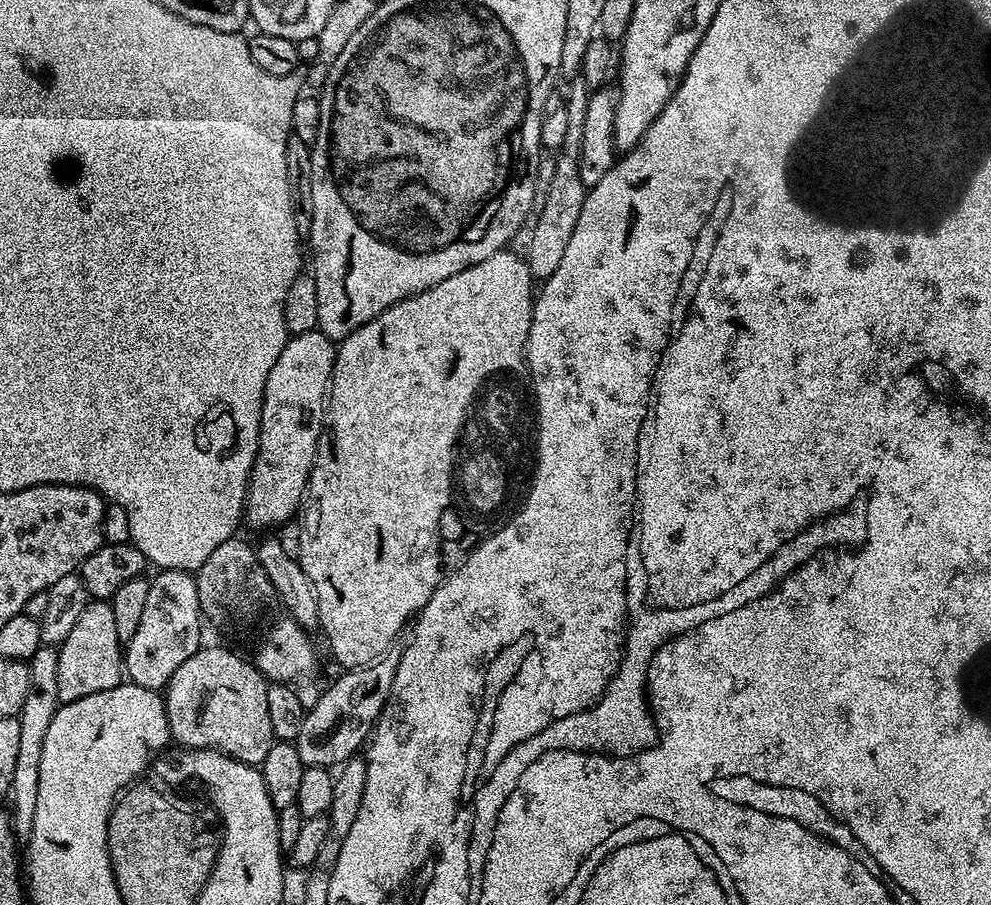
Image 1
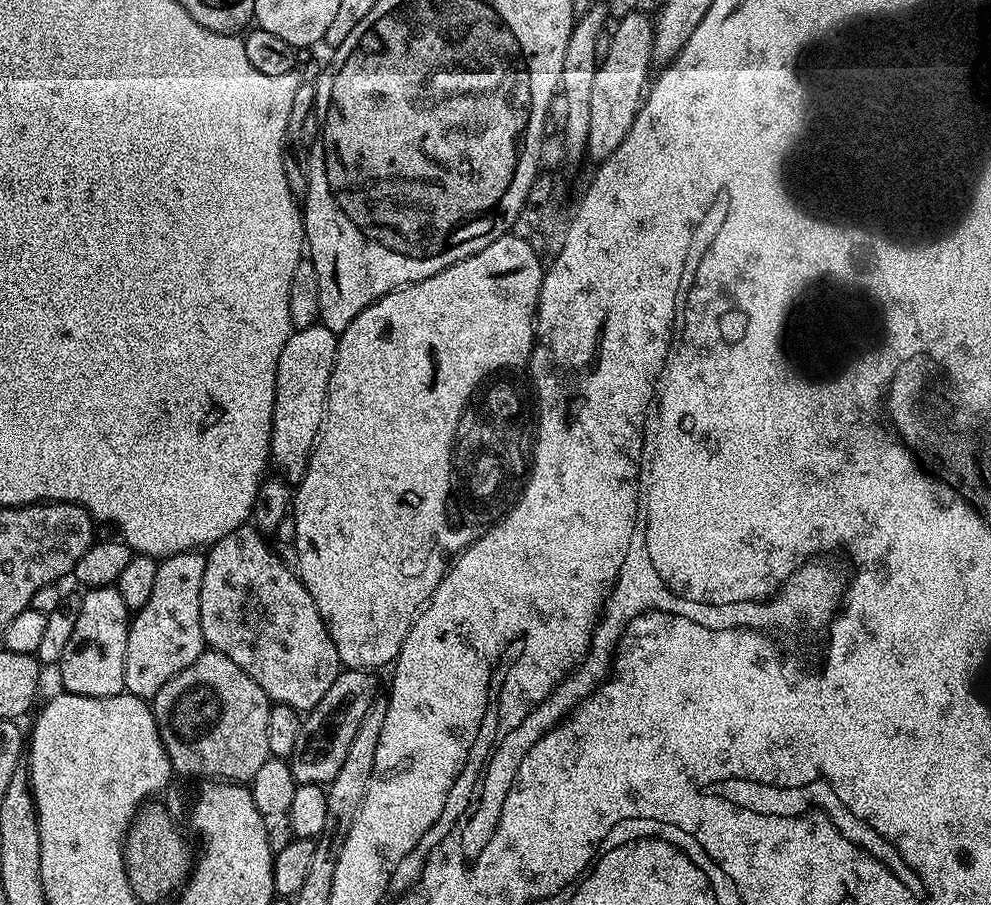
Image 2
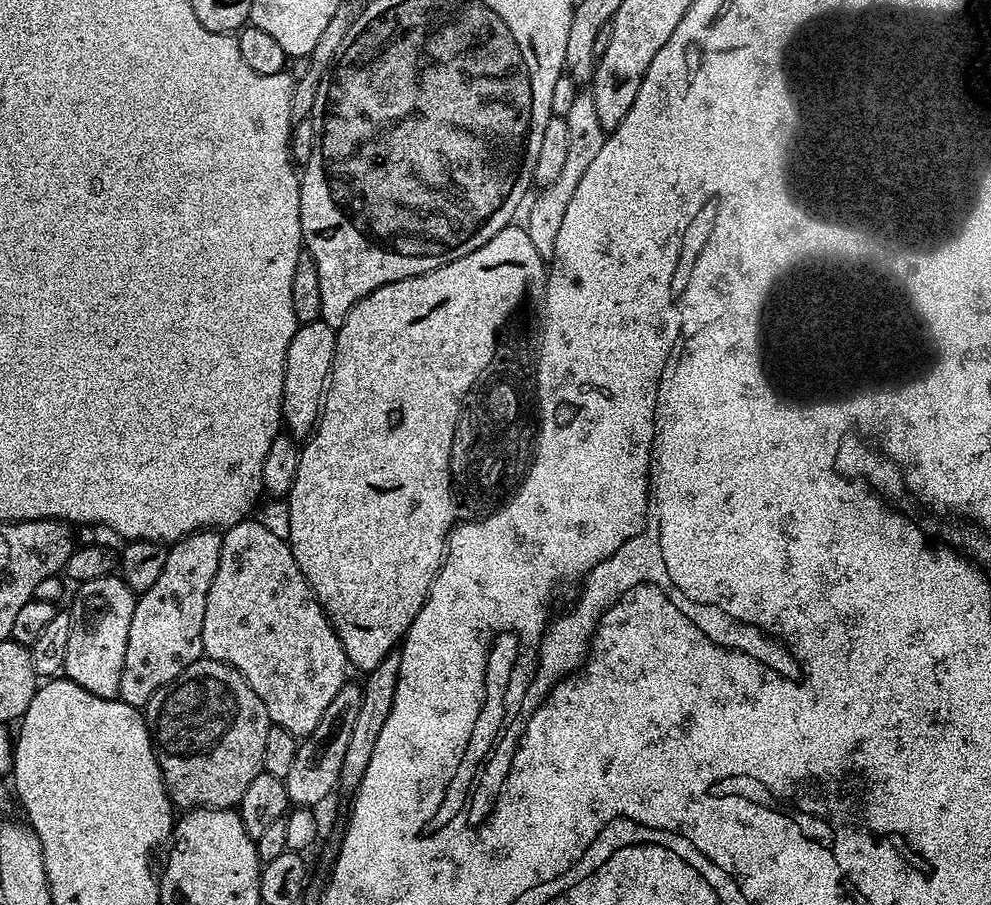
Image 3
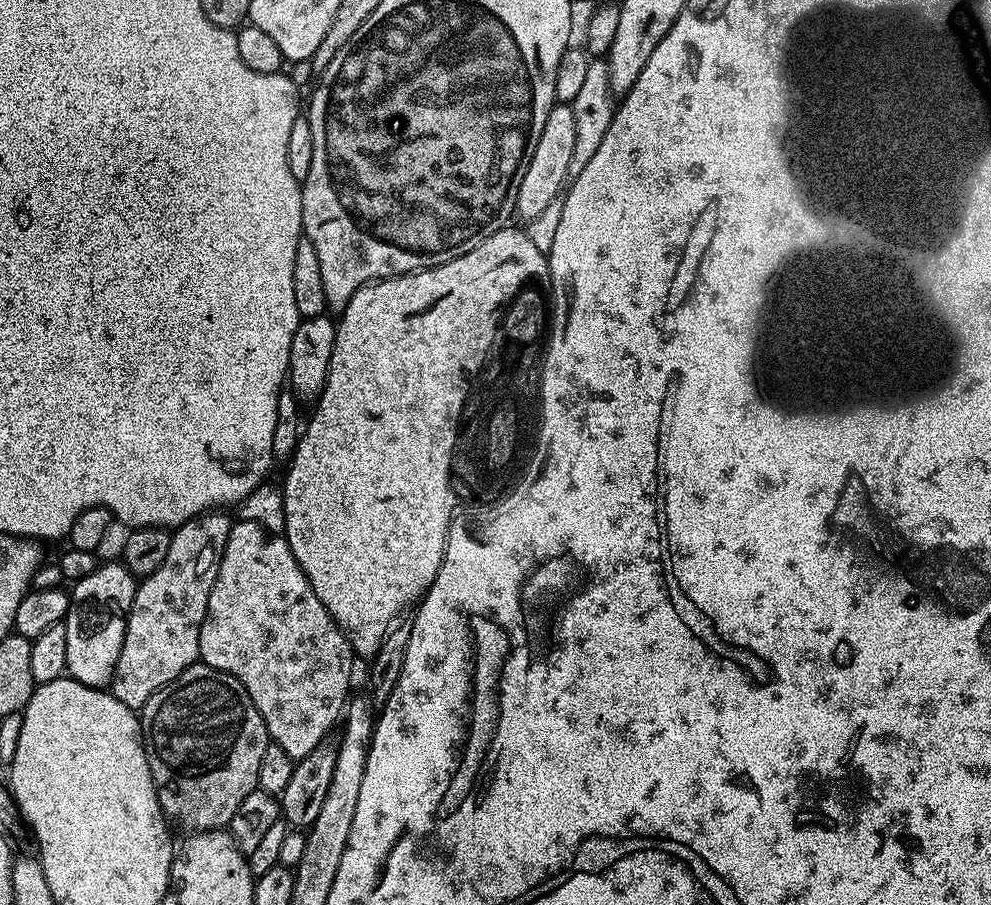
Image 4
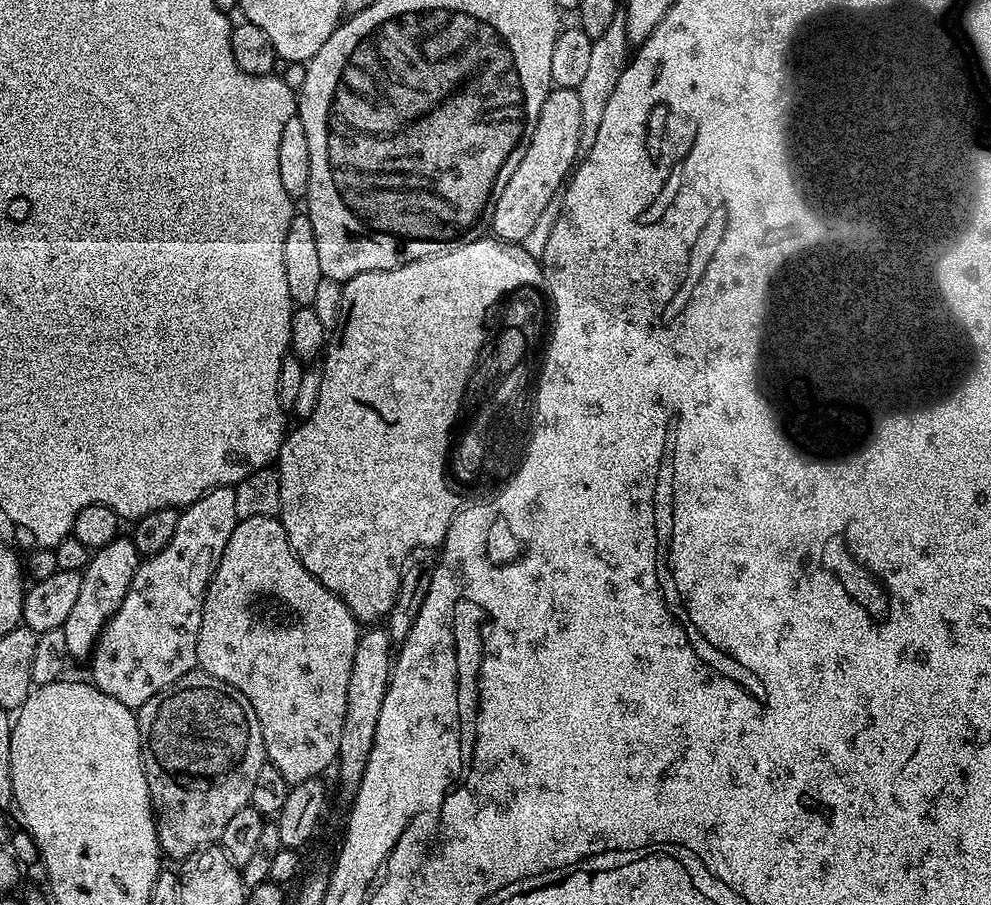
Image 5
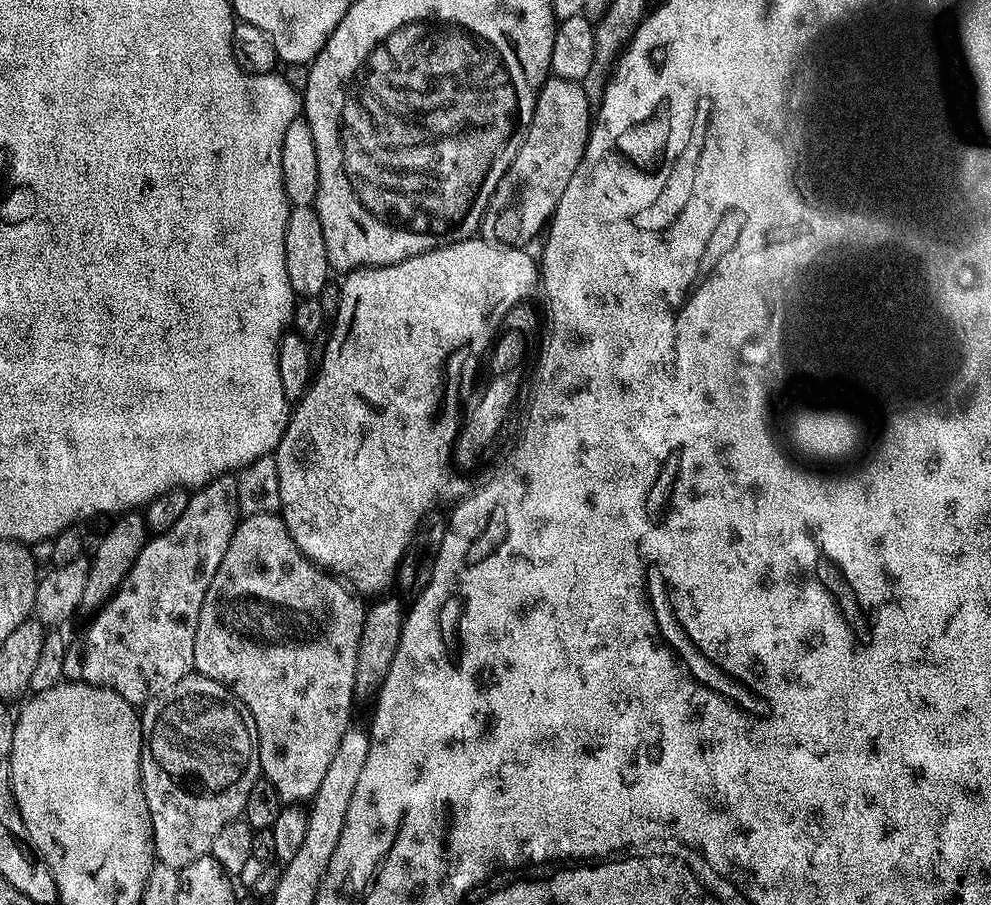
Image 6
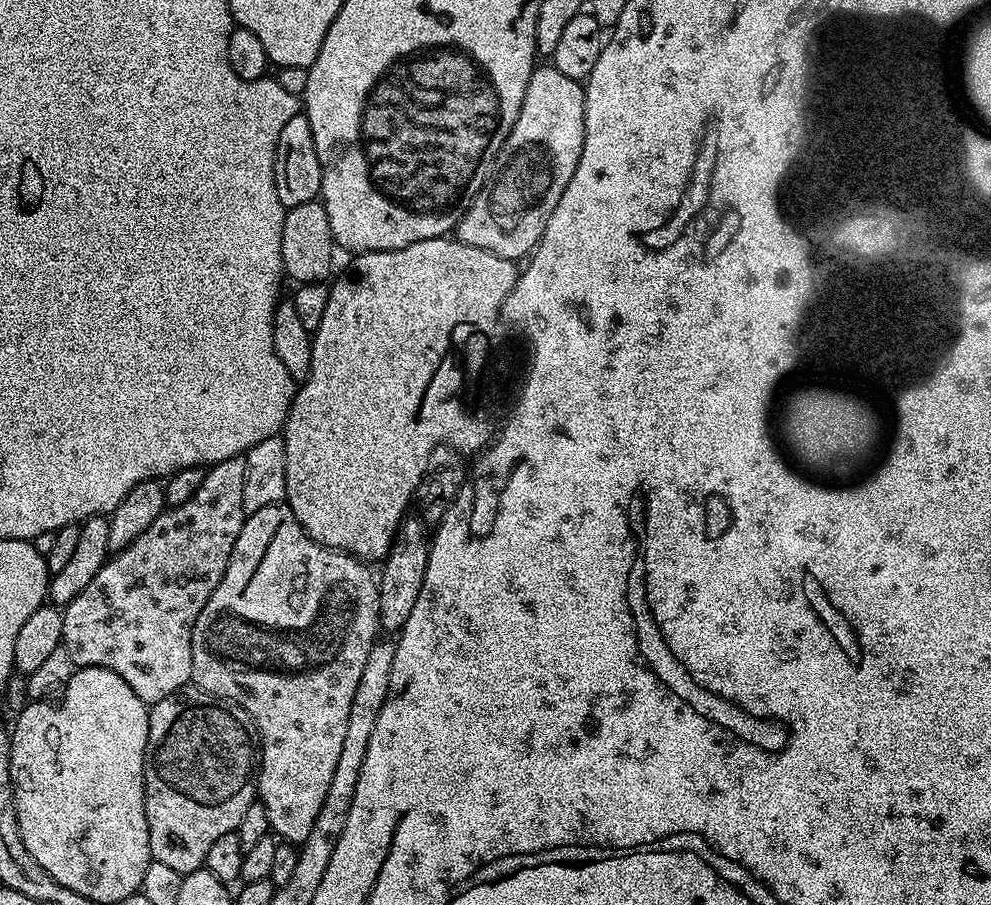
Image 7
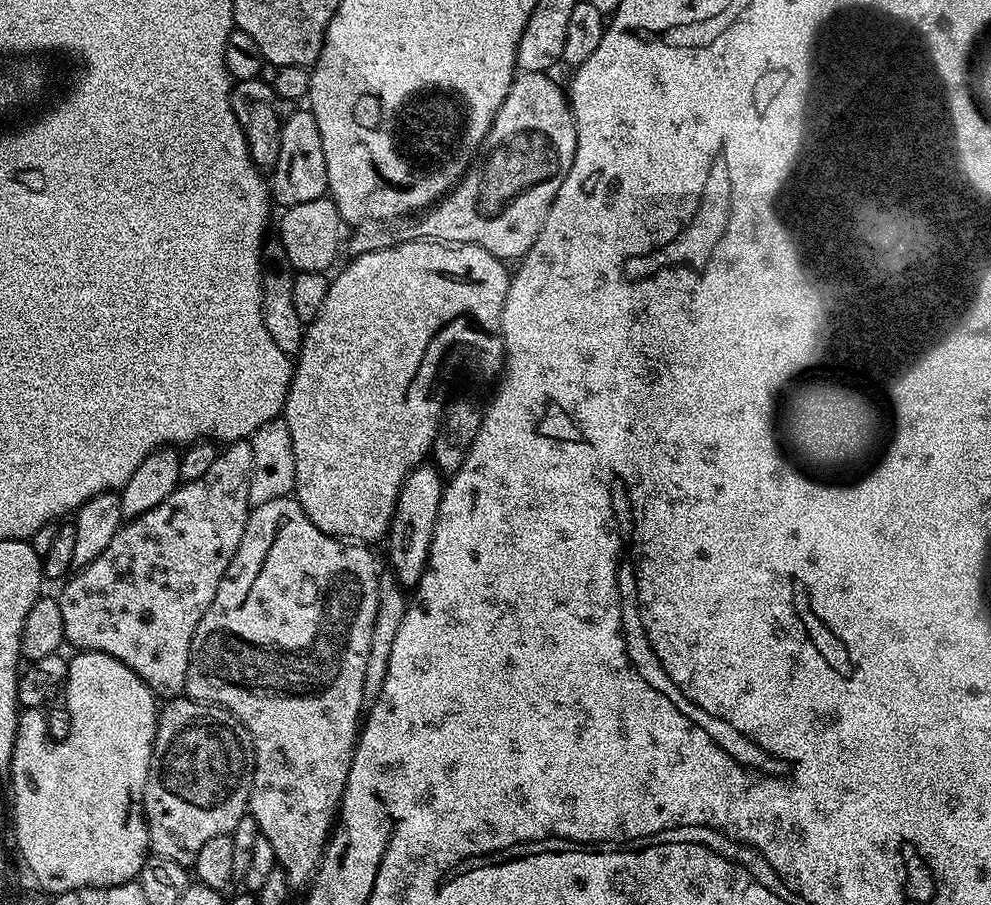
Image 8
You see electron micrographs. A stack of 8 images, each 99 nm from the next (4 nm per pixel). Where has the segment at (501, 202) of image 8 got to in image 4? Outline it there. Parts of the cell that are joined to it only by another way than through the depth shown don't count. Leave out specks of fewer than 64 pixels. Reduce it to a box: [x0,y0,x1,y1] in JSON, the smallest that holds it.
[515,102,574,222]

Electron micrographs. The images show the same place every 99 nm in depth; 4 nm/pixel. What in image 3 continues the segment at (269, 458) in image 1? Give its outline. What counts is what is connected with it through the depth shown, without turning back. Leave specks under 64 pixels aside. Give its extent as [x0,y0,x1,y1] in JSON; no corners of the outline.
[280,319,336,438]

